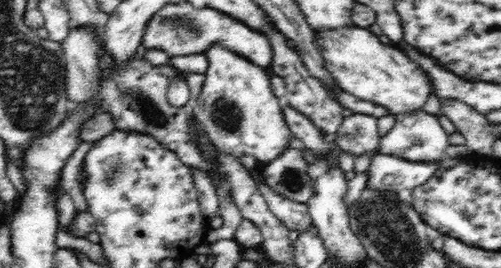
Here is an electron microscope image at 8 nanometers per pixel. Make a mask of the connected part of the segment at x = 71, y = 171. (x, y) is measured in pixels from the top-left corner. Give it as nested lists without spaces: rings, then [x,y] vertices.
[[[82,142],[79,148],[69,157],[61,176],[61,185],[73,200],[75,209],[78,212],[88,211],[89,208],[83,195],[79,179],[82,177],[80,172],[83,169],[82,164],[85,159],[85,154],[87,154],[92,147],[93,143]]]

